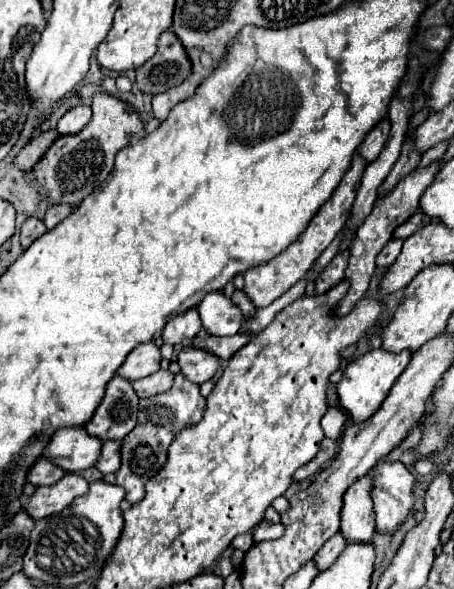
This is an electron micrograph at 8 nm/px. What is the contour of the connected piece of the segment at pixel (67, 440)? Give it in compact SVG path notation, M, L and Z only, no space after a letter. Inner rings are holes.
M60 428L46 444L42 456L52 464L64 468L64 472L78 472L92 468L100 456L102 442L88 436L82 428Z

